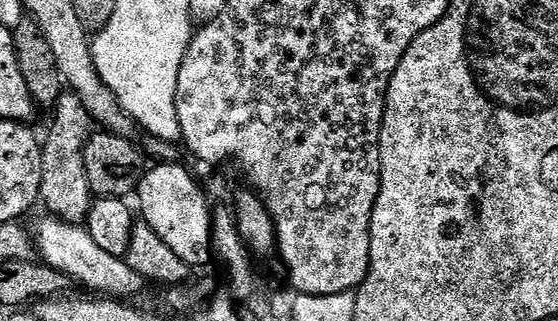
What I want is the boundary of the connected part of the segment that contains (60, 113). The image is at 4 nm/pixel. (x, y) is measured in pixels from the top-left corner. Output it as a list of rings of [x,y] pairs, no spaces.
[[[72,91],[62,92],[57,104],[52,107],[51,114],[53,114],[53,122],[49,125],[49,134],[41,141],[41,196],[39,201],[42,206],[45,204],[49,208],[46,210],[59,220],[81,223],[88,218],[89,208],[95,200],[95,195],[87,183],[86,168],[83,167],[83,151],[86,143],[89,142],[90,133],[94,132],[95,122],[89,116],[87,107],[83,107],[79,95],[75,95]]]

